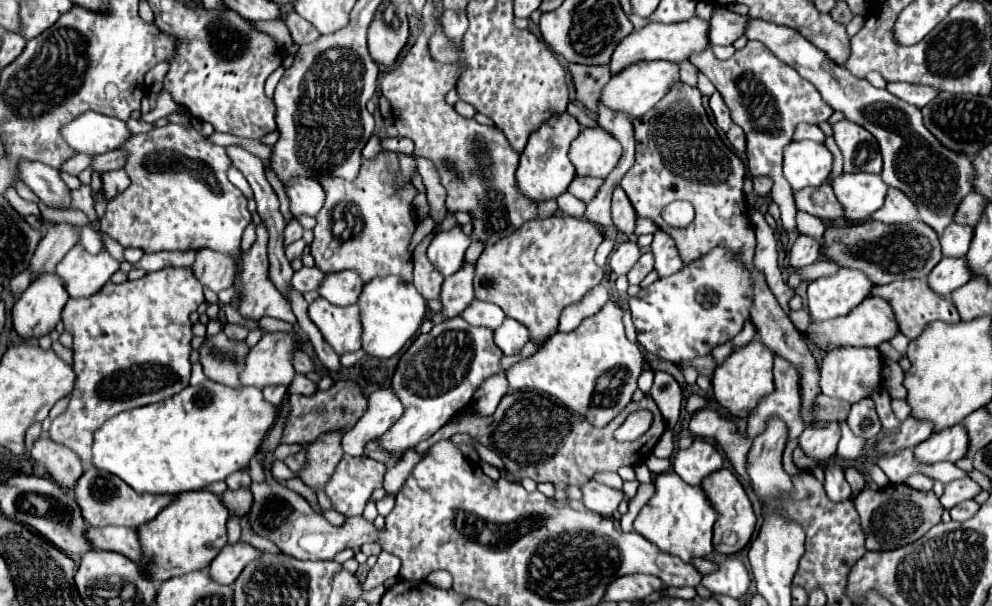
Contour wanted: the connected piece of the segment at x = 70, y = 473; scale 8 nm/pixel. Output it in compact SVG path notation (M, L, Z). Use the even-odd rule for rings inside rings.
M42 435L34 443L30 457L36 463L42 463L48 475L54 479L54 483L66 489L72 489L76 479L84 473L82 461L78 459L78 455L74 455L74 451L70 451L68 447L54 443L48 435Z

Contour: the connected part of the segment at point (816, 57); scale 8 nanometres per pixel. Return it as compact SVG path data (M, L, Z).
M752 19L746 29L748 39L764 43L778 59L794 67L804 79L816 85L822 99L834 109L842 111L844 117L860 127L868 129L880 143L884 167L882 181L888 187L900 189L918 209L918 219L930 225L940 237L942 231L954 223L954 213L962 199L974 191L974 165L964 153L946 149L922 123L922 113L918 107L894 97L886 89L876 89L866 79L854 77L846 67L832 63L822 51L818 51L808 39L786 25L766 23Z

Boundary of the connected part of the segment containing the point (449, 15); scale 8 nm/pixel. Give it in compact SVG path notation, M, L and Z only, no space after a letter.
M450 9L444 11L444 15L442 15L442 31L446 33L446 37L448 37L456 47L460 47L462 35L464 35L466 29L468 29L466 13L454 13L454 11L450 11Z

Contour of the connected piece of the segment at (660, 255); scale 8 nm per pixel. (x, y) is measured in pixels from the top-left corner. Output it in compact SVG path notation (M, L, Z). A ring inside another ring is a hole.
M658 229L654 233L652 253L656 257L654 269L658 271L660 277L666 277L666 275L676 273L676 271L682 269L682 259L680 259L680 253L676 249L676 243L674 243L674 239L666 231Z

